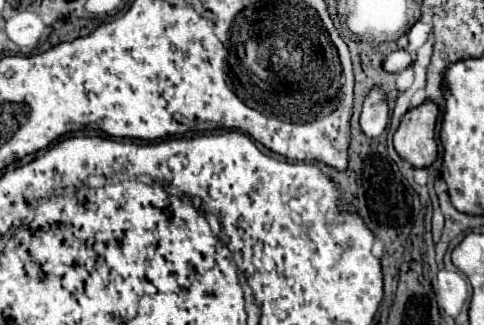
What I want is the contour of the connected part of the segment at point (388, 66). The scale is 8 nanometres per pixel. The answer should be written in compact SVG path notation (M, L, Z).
M396 50L396 52L390 52L384 62L382 62L382 70L384 72L390 72L390 74L398 74L402 72L404 68L412 66L412 58L406 50Z

